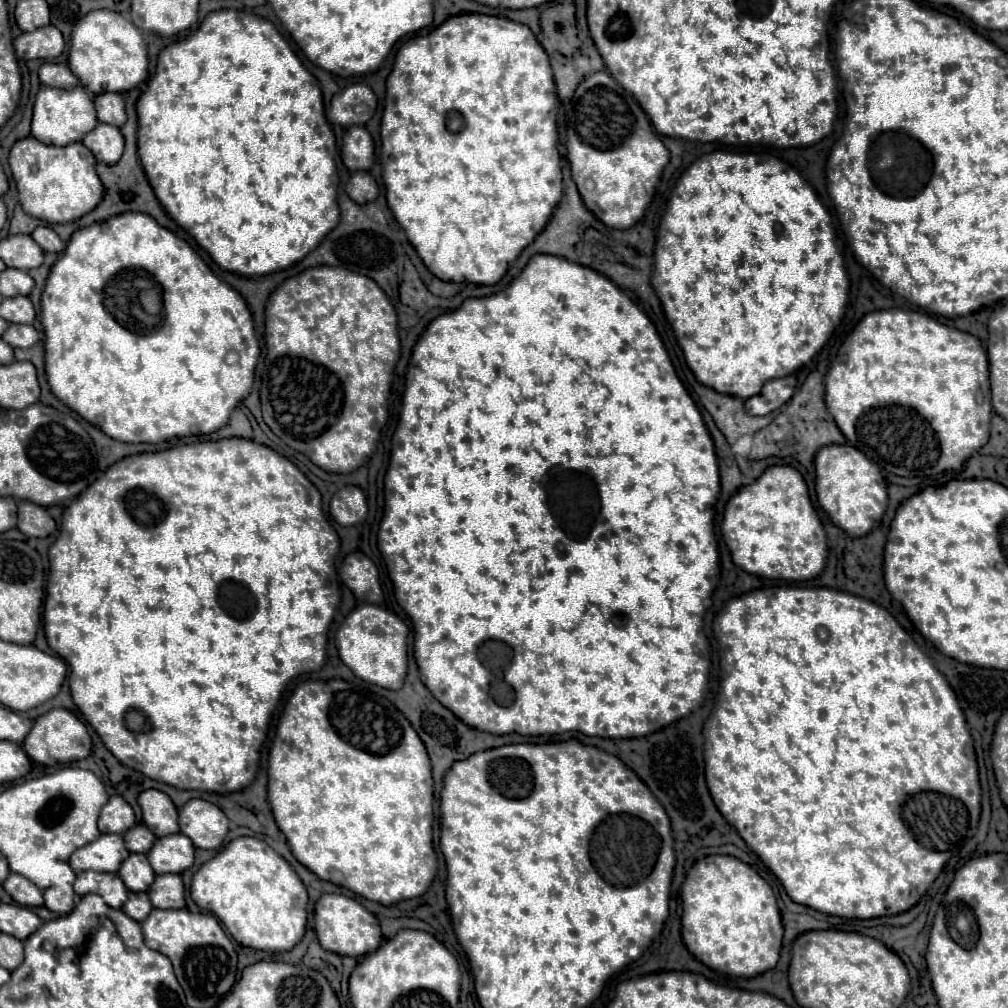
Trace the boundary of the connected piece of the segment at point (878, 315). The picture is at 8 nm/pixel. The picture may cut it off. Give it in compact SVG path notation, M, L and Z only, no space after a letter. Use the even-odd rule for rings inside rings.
M890 308L890 310L876 310L876 312L866 314L858 322L858 326L852 330L852 334L846 338L846 342L840 346L838 356L832 362L832 366L824 378L824 386L828 412L832 414L838 428L846 436L848 444L852 444L854 448L860 448L860 452L864 452L874 464L878 464L882 470L892 472L896 476L936 476L946 470L958 470L972 456L972 452L980 450L988 442L988 436L990 436L992 400L990 400L990 380L988 380L988 356L986 356L980 340L974 338L972 334L966 334L962 330L942 324L924 312Z

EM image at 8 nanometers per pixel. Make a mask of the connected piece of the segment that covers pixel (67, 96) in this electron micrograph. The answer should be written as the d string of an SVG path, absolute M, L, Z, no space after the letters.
M42 86L36 94L34 102L34 116L32 116L32 136L44 144L72 144L80 142L94 126L98 124L92 94L84 86L76 86L70 90L58 90Z

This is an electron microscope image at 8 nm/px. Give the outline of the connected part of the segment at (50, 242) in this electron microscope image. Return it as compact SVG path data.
M38 226L34 232L32 232L32 238L36 240L36 244L40 244L40 248L44 252L54 252L54 254L60 254L64 250L64 242L58 238L58 234L48 228L48 226Z

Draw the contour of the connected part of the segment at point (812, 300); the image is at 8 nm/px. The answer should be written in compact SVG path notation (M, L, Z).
M712 152L700 156L680 178L672 196L668 200L666 214L658 228L658 238L654 246L654 274L652 274L652 288L662 302L664 314L674 328L676 340L684 352L686 364L692 370L694 378L728 396L736 396L748 400L760 392L764 382L772 378L782 378L793 374L813 361L818 350L826 344L834 328L840 324L846 298L850 290L850 279L845 270L845 247L836 243L837 233L830 222L830 214L822 204L818 195L808 182L800 178L800 174L788 166L786 162L778 160L770 154L732 154L732 152Z

